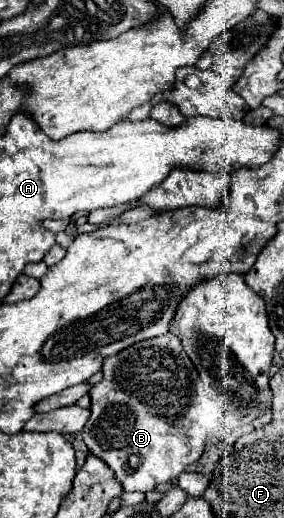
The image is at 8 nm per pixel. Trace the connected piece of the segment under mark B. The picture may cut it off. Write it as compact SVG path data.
M174 333L134 343L124 351L106 357L102 373L104 379L90 391L92 415L82 429L82 437L88 451L114 471L114 477L124 491L154 491L156 487L180 477L188 465L200 459L204 441L208 437L208 425L200 425L202 421L194 413L198 409L192 385L196 383L198 373L194 371L192 361L184 353L180 339Z

